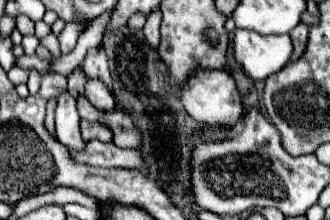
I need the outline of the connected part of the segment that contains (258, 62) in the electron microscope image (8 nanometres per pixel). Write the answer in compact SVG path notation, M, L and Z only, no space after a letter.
M235 29L233 59L251 81L265 81L269 75L281 71L291 57L291 39L287 35L255 35L253 31Z

